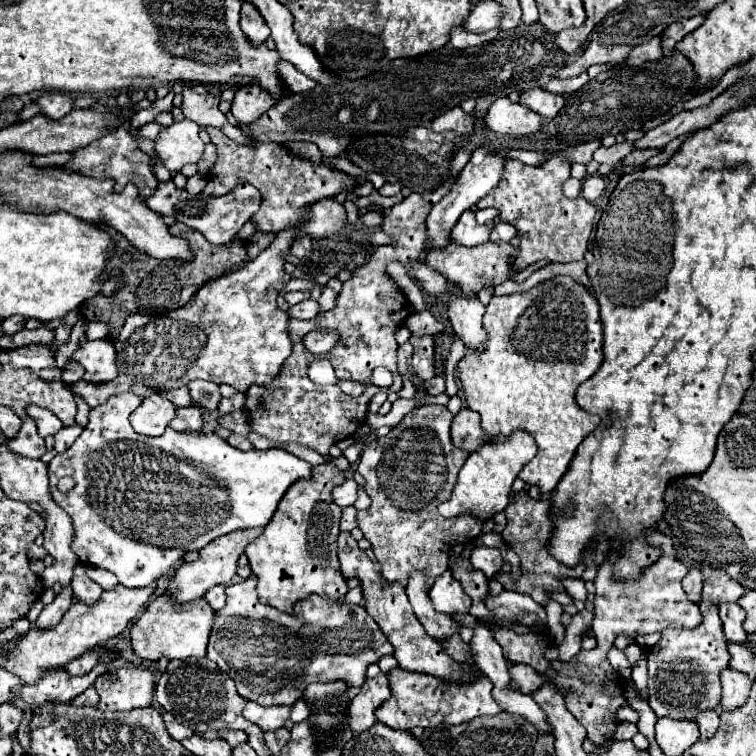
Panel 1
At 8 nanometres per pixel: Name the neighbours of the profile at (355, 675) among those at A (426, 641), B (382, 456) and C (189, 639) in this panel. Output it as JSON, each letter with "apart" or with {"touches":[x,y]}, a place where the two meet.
{"A":{"touches":[380,629]},"B":"apart","C":{"touches":[209,633]}}

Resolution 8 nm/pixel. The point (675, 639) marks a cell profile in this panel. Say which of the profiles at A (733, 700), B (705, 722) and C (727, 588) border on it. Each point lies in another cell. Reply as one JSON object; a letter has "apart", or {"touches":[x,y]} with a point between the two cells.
{"A":{"touches":[721,686]},"B":{"touches":[704,710]},"C":{"touches":[708,600]}}

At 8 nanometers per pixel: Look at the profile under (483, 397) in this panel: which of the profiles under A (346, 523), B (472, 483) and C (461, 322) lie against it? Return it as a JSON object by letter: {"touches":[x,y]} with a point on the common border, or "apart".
{"A":"apart","B":{"touches":[511,435]},"C":{"touches":[483,330]}}

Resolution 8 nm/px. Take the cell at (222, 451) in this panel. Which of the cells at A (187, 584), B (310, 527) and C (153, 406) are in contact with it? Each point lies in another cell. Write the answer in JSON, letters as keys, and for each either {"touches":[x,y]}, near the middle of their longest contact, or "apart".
{"A":{"touches":[229,533]},"B":{"touches":[286,492]},"C":{"touches":[138,432]}}

